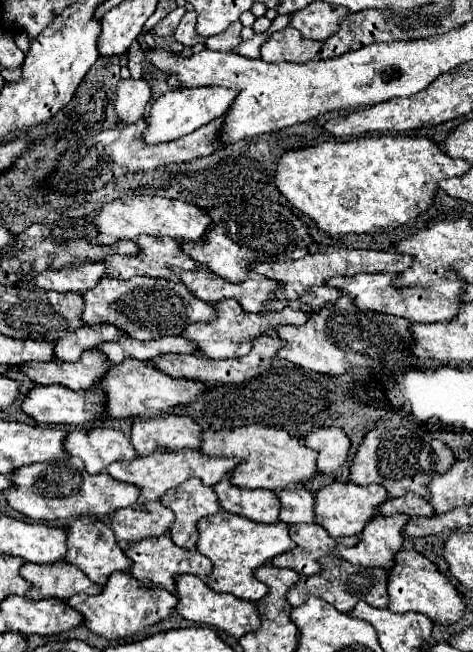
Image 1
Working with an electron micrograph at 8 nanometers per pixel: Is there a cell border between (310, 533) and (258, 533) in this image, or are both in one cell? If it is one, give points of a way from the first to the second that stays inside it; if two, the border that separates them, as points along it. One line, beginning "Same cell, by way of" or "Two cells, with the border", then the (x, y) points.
Two cells, with the border (272, 563), (275, 556), (290, 552), (296, 548), (296, 542), (290, 535), (289, 525)

